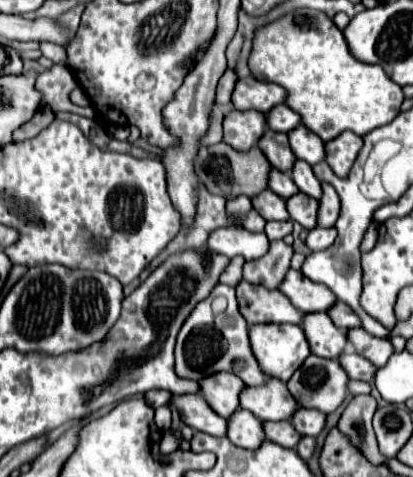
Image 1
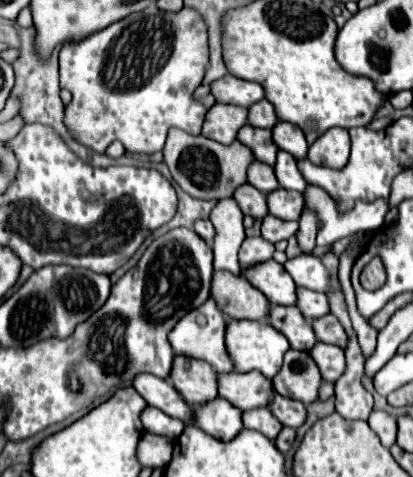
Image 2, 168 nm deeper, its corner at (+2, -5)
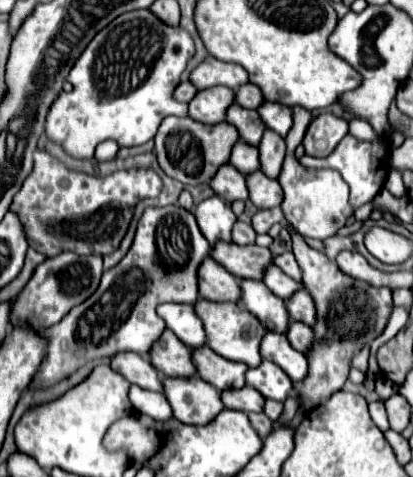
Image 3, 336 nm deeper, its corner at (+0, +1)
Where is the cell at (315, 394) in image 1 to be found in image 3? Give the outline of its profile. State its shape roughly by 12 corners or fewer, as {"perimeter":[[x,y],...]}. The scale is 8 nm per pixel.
{"perimeter":[[265,332],[261,356],[291,380],[307,374],[305,356],[283,334]]}

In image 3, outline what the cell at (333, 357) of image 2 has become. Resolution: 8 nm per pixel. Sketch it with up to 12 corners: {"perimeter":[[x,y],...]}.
{"perimeter":[[289,322],[287,338],[293,348],[307,352],[313,344],[311,328]]}

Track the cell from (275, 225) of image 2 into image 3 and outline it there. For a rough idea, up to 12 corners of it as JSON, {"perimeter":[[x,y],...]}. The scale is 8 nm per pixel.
{"perimeter":[[279,208],[259,210],[251,226],[265,234],[281,220]]}

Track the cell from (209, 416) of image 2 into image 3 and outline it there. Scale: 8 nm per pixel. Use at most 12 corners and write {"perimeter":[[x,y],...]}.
{"perimeter":[[163,378],[173,416],[207,424],[221,392],[197,378]]}

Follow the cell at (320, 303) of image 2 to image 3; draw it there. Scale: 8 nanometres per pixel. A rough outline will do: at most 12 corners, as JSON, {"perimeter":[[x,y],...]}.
{"perimeter":[[275,264],[265,268],[263,284],[279,298],[303,288]]}

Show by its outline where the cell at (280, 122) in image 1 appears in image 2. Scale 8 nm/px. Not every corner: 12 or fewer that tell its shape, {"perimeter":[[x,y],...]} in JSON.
{"perimeter":[[269,100],[249,108],[249,124],[273,128],[279,122]]}

